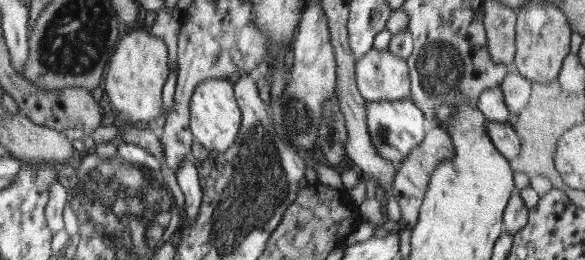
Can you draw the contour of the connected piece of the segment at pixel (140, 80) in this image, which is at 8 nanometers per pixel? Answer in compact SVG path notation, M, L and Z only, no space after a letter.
M134 30L125 34L118 41L117 50L110 59L109 70L106 71L104 94L116 113L121 113L134 125L146 125L154 120L162 108L162 88L169 78L168 49L162 38L157 38L148 30Z

